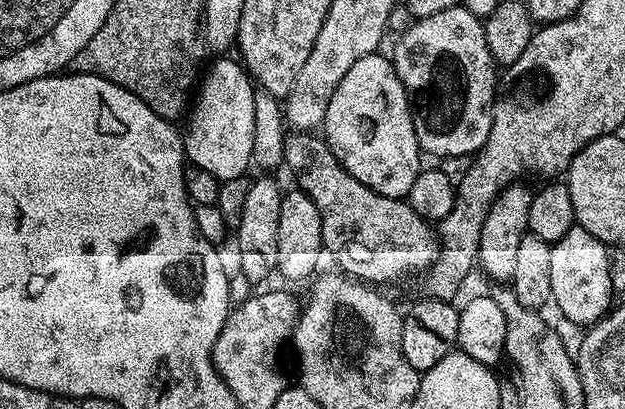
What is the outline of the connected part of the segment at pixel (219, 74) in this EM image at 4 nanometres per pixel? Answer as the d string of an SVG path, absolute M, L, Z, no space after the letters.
M229 55L218 56L221 58L209 70L204 70L195 93L195 100L187 113L189 122L186 123L185 129L183 125L186 158L192 164L203 167L203 171L211 171L211 175L215 175L220 182L245 177L248 174L257 135L255 82L240 60L232 61L225 56Z

